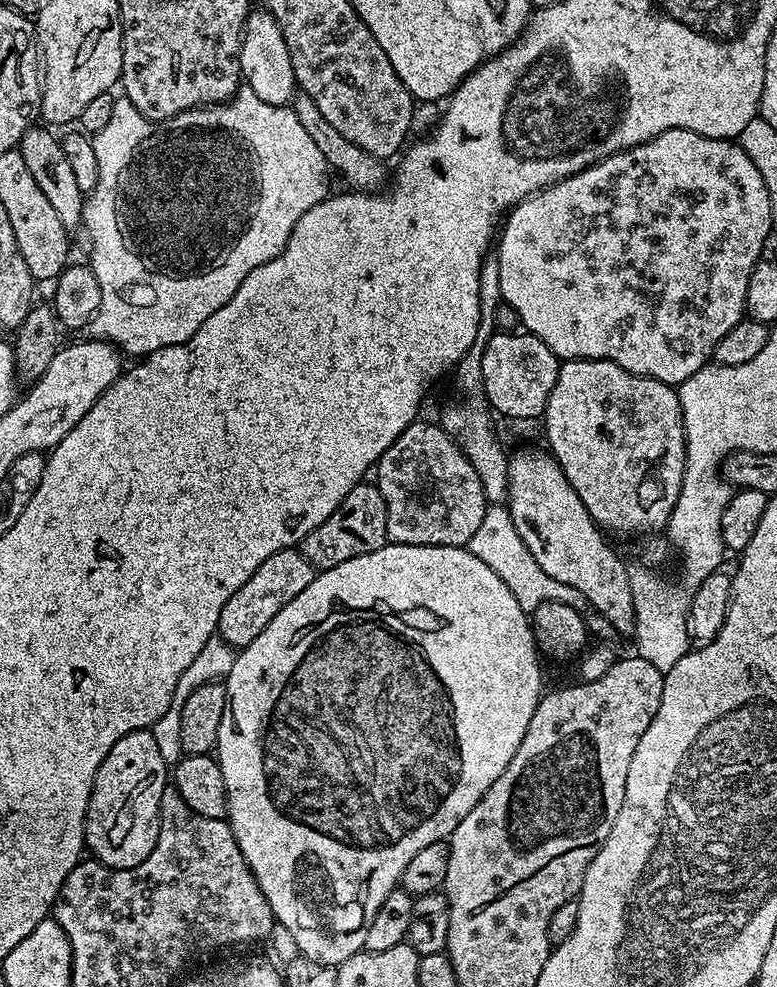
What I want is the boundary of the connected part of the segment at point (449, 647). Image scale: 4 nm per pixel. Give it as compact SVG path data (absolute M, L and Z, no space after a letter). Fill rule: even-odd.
M391 542L370 554L355 556L333 568L317 571L316 576L310 582L310 586L306 586L306 590L302 590L302 594L298 594L298 598L294 598L286 606L282 606L282 610L278 610L278 614L274 614L274 618L268 623L266 630L262 630L262 634L258 634L258 638L254 638L254 642L250 642L250 646L237 651L234 666L226 678L228 708L222 714L222 726L218 726L218 738L214 749L214 755L220 761L222 782L226 782L226 794L228 795L226 819L228 825L232 827L232 833L238 846L242 850L242 858L246 858L262 894L266 894L266 898L270 902L270 910L275 923L286 926L286 930L290 930L296 943L296 950L313 965L339 966L342 962L346 962L346 958L350 958L356 952L361 951L366 942L366 934L370 930L370 922L374 922L382 902L386 902L390 893L397 891L398 885L404 879L406 866L410 866L414 854L418 854L418 850L426 850L426 846L439 840L447 841L458 826L458 822L462 822L462 818L466 818L466 814L470 814L470 810L474 810L474 806L478 806L478 802L486 794L486 790L490 790L490 786L494 786L494 782L498 782L502 770L506 770L506 766L510 766L510 758L514 758L514 754L530 726L530 718L534 718L534 710L542 695L540 663L542 663L542 657L536 647L529 613L524 612L522 606L518 606L518 598L514 598L514 594L510 594L506 582L502 582L502 578L498 578L498 574L494 574L494 570L490 570L490 566L486 566L486 562L474 558L474 554L470 554L467 547L447 548L446 546L426 546L425 544L410 546L409 544Z

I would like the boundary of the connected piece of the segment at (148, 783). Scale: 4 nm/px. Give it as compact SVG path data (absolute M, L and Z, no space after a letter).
M151 731L126 734L106 754L90 794L84 819L87 851L110 869L138 866L154 850L160 825L160 799L170 780L169 761L162 758Z

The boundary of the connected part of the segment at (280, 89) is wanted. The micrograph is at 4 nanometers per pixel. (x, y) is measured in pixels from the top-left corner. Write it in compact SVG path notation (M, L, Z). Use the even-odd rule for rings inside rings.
M252 10L248 13L240 39L240 75L246 87L254 90L254 94L258 94L262 102L270 102L270 106L291 105L292 97L298 91L294 66L290 50L286 50L282 26L267 10Z

